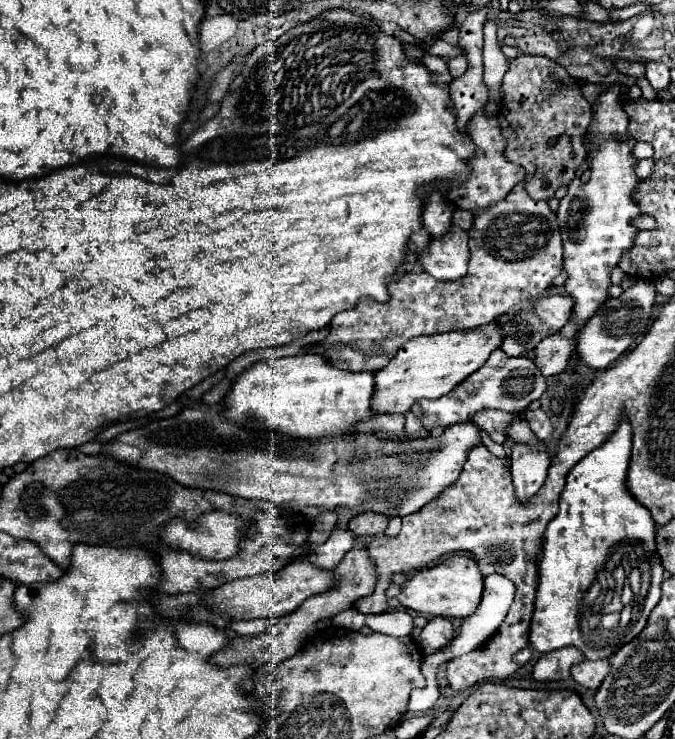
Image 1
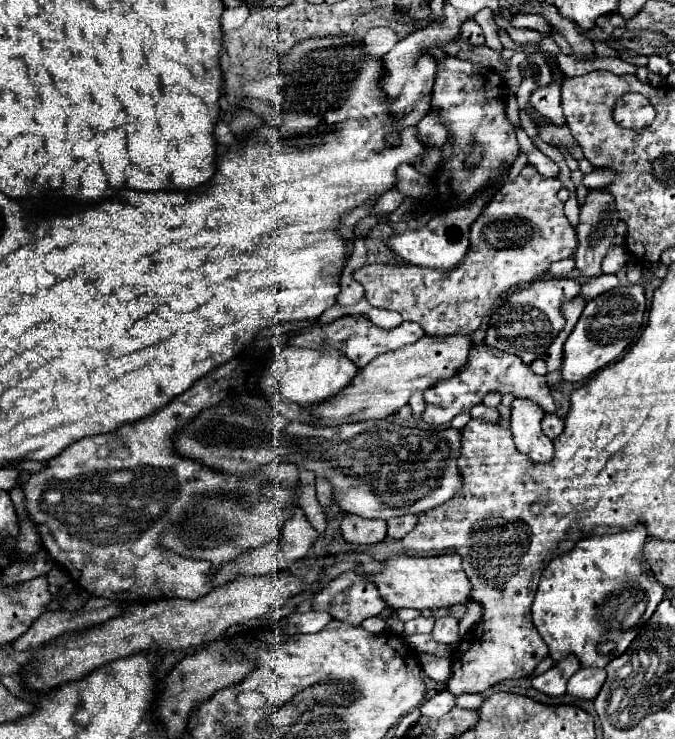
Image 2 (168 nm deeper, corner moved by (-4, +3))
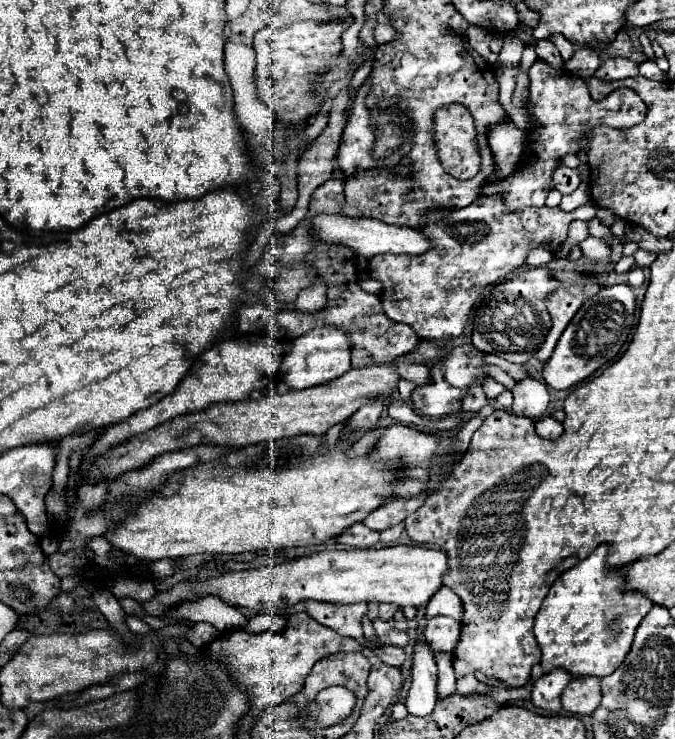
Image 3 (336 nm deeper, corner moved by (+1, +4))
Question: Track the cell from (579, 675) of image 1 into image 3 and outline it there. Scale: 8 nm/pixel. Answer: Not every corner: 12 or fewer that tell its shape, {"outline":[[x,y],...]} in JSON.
{"outline":[[574,678],[562,692],[562,708],[592,716],[600,680]]}

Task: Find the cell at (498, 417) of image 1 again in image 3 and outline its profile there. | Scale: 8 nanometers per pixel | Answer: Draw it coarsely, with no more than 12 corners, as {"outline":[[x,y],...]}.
{"outline":[[492,378],[484,380],[488,400],[494,400],[506,388]]}

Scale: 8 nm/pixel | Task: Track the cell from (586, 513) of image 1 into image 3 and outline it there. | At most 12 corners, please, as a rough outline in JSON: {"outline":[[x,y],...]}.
{"outline":[[608,546],[558,576],[534,634],[544,672],[604,678],[652,604]]}

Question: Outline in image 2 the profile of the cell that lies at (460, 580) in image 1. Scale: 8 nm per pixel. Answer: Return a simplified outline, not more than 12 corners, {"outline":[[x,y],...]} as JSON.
{"outline":[[457,553],[393,555],[367,575],[393,609],[471,599]]}

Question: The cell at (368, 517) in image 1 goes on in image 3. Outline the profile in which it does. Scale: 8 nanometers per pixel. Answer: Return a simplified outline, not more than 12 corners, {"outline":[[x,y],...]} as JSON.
{"outline":[[356,524],[336,540],[350,548],[372,548],[380,534]]}

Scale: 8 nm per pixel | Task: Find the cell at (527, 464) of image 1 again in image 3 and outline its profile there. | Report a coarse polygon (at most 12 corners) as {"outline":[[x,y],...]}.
{"outline":[[534,376],[512,388],[512,412],[540,418],[550,402],[548,388]]}

